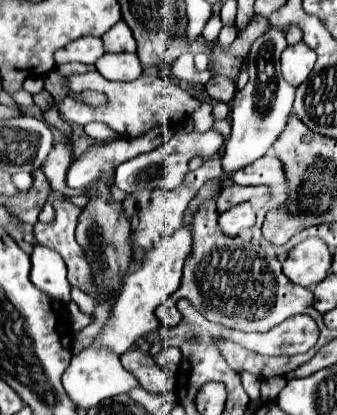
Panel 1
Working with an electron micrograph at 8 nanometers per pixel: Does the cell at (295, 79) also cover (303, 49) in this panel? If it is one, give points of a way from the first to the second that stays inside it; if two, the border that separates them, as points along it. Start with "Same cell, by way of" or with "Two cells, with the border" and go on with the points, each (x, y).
Same cell, by way of (297, 65)

